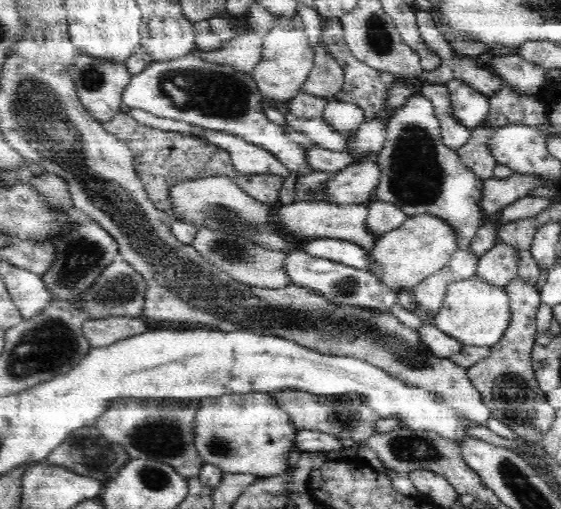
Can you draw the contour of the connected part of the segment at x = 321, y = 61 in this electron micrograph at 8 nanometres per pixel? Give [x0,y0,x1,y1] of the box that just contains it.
[301,36,344,100]

